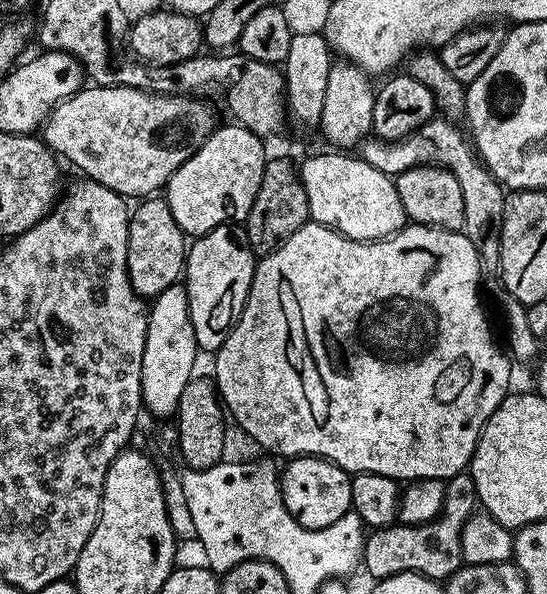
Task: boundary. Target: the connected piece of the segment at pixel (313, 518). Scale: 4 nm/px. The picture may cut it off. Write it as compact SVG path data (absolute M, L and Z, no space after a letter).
M293 457L282 466L279 473L279 490L283 493L283 502L301 523L301 527L306 529L324 529L341 515L352 512L351 508L351 478L352 474L342 469L339 465L334 465L331 461L326 461L324 457Z

